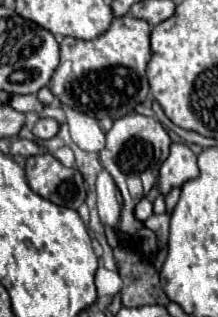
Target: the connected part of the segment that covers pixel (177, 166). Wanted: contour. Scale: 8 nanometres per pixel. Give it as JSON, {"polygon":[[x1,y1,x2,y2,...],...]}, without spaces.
{"polygon":[[172,143,170,155,162,163,158,173,158,191,168,195,172,187,182,187,186,181,198,177,196,155,190,151,186,143]]}

